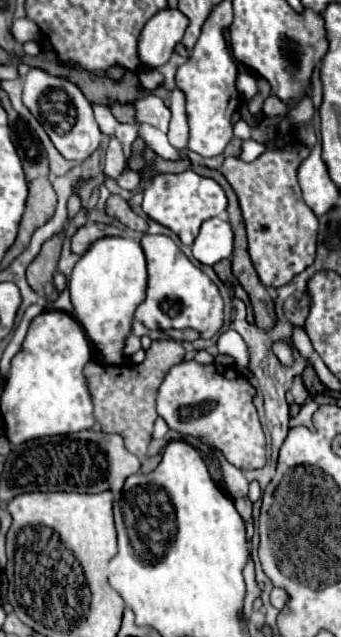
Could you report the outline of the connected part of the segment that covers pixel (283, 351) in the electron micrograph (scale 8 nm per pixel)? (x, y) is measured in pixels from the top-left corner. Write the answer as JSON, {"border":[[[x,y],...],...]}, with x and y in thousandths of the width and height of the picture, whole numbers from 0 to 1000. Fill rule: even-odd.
{"border":[[[842,535],[801,538],[801,554],[818,564],[818,570],[830,570],[830,573],[859,573],[859,567],[865,567],[859,564],[859,545]]]}

